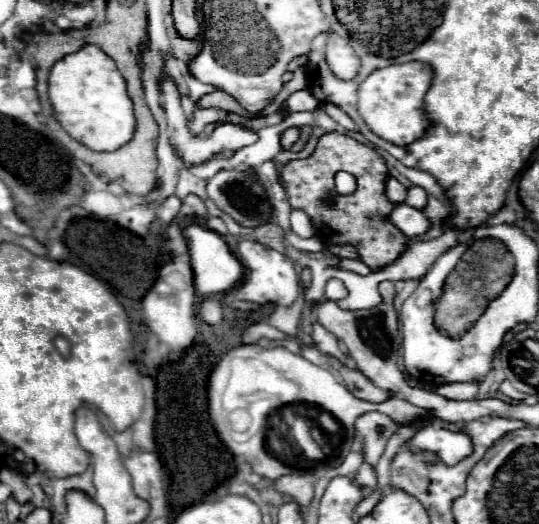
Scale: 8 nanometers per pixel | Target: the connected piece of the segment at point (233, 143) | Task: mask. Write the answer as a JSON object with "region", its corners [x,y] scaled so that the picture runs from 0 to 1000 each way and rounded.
{"region":[[[304,147],[301,158],[297,158],[297,170],[301,170],[301,200],[308,208],[308,219],[312,219],[312,254],[315,254],[315,273],[327,281],[334,303],[341,311],[349,311],[353,319],[360,315],[375,315],[382,307],[390,307],[393,300],[401,296],[416,296],[419,288],[434,288],[434,284],[449,284],[456,277],[468,277],[479,269],[479,254],[471,246],[460,246],[460,242],[449,242],[449,239],[438,239],[438,235],[408,235],[401,239],[401,246],[378,261],[378,258],[360,258],[353,246],[349,246],[349,231],[345,231],[345,219],[338,212],[338,200],[334,200],[334,177],[330,177],[330,166],[315,155],[315,147]]]}

